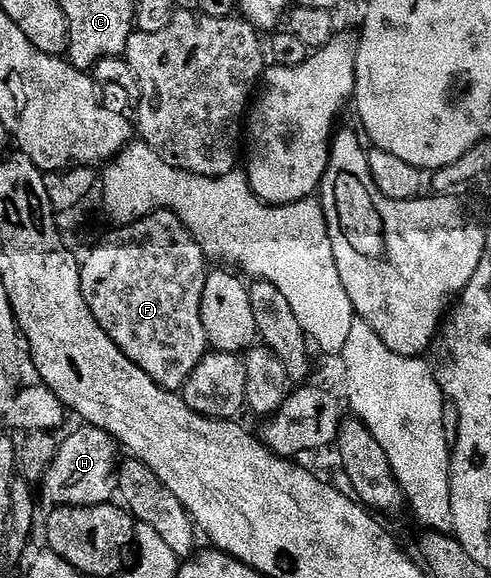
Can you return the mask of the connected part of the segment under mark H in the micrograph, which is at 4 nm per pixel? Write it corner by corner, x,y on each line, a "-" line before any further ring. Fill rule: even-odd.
80,426
57,446
54,460
50,462
39,492
45,495
49,506
74,508
75,506
95,506
107,504
114,499
118,487
119,445
111,434
98,428
-
41,487
41,490
40,490

